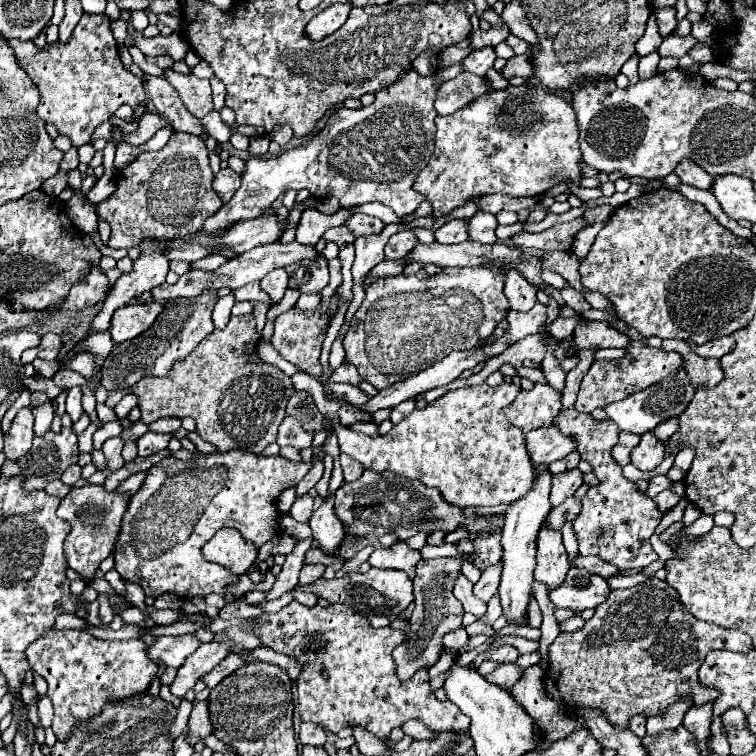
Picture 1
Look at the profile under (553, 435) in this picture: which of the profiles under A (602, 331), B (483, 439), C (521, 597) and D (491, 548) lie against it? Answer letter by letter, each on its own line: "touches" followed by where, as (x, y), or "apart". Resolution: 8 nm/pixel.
A: apart
B: touches (527, 449)
C: touches (541, 463)
D: apart

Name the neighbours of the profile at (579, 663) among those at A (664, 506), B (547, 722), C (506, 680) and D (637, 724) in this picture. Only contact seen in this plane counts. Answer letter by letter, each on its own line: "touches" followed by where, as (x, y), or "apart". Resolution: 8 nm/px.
A: apart
B: touches (553, 697)
C: apart
D: touches (635, 715)

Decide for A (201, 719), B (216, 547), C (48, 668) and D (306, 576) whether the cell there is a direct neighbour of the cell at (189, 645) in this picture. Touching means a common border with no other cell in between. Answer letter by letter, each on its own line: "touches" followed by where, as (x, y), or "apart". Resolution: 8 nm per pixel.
A: apart
B: apart
C: touches (148, 657)
D: apart

